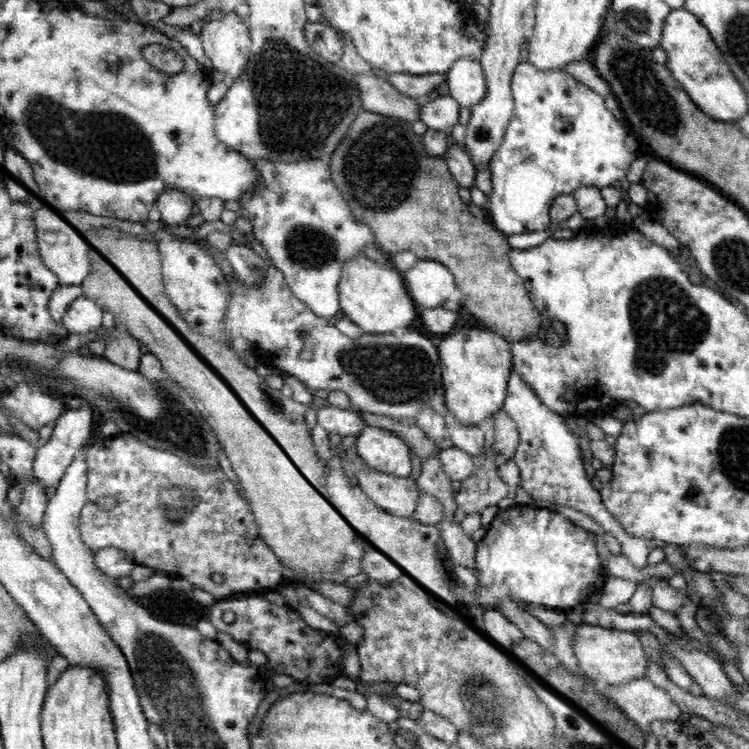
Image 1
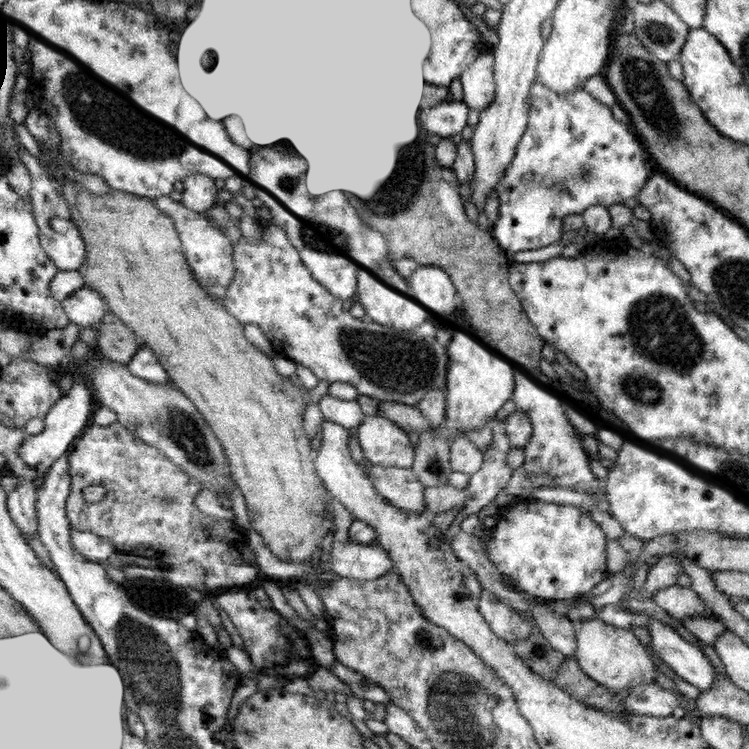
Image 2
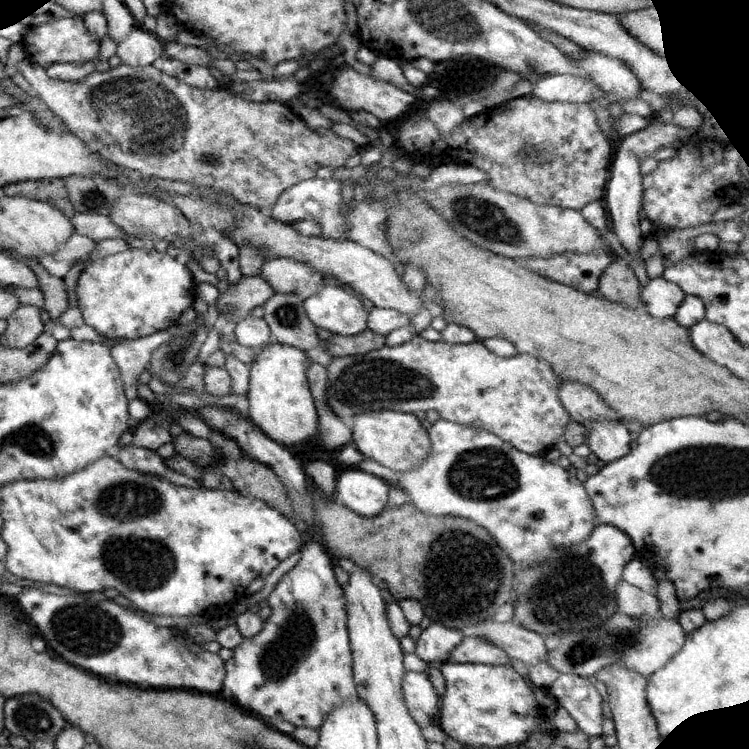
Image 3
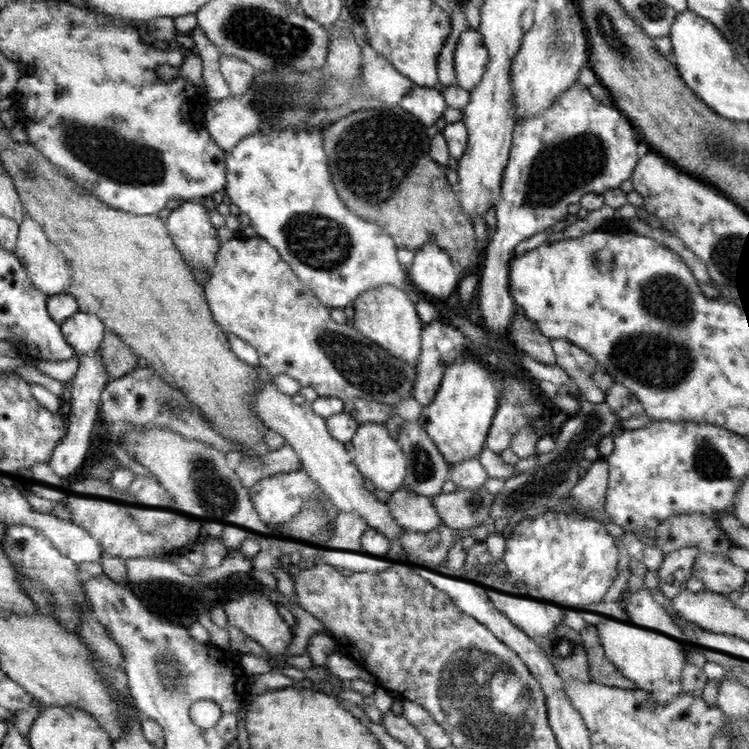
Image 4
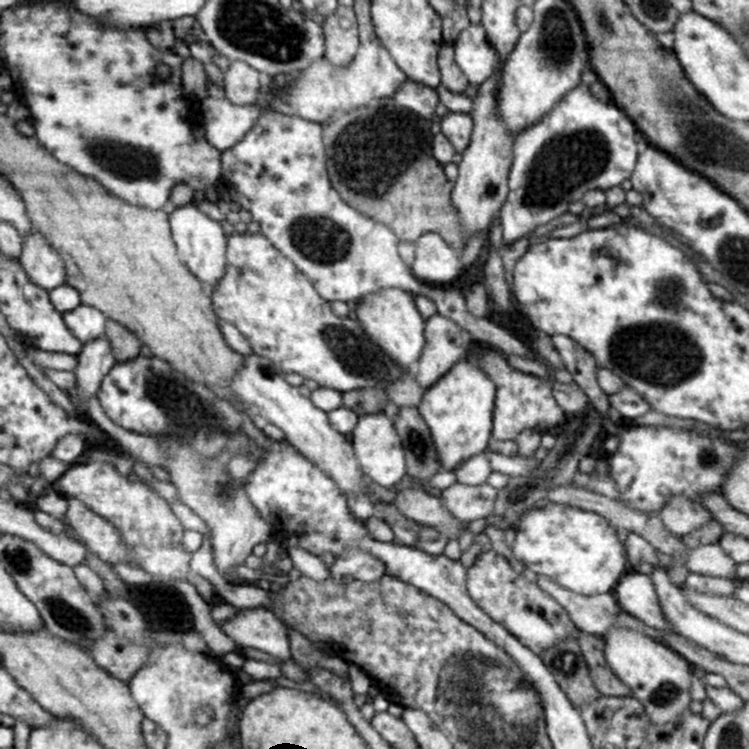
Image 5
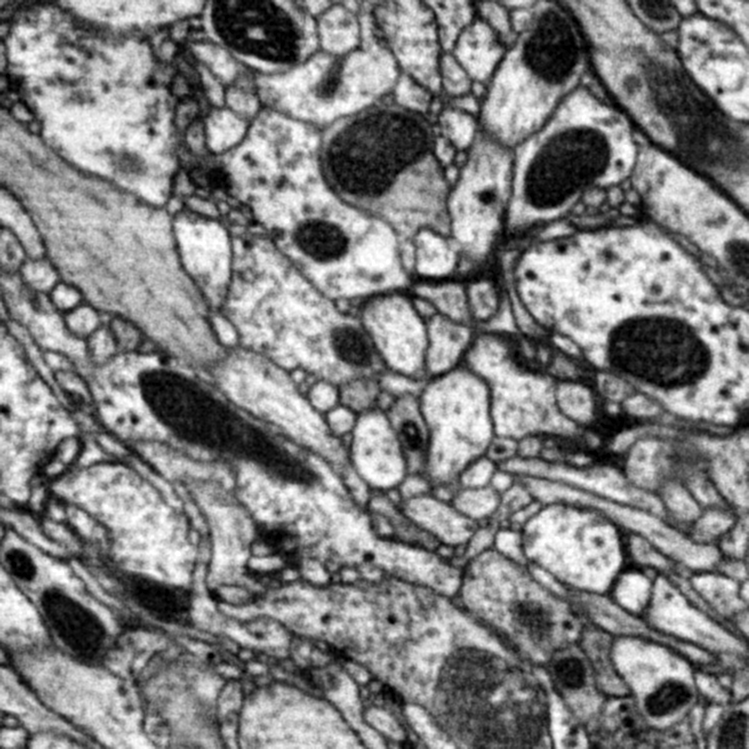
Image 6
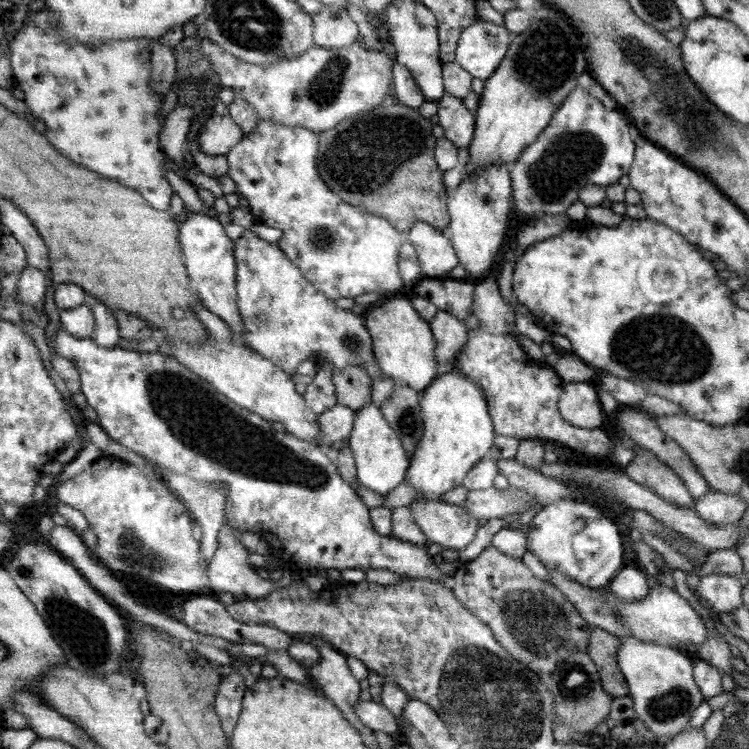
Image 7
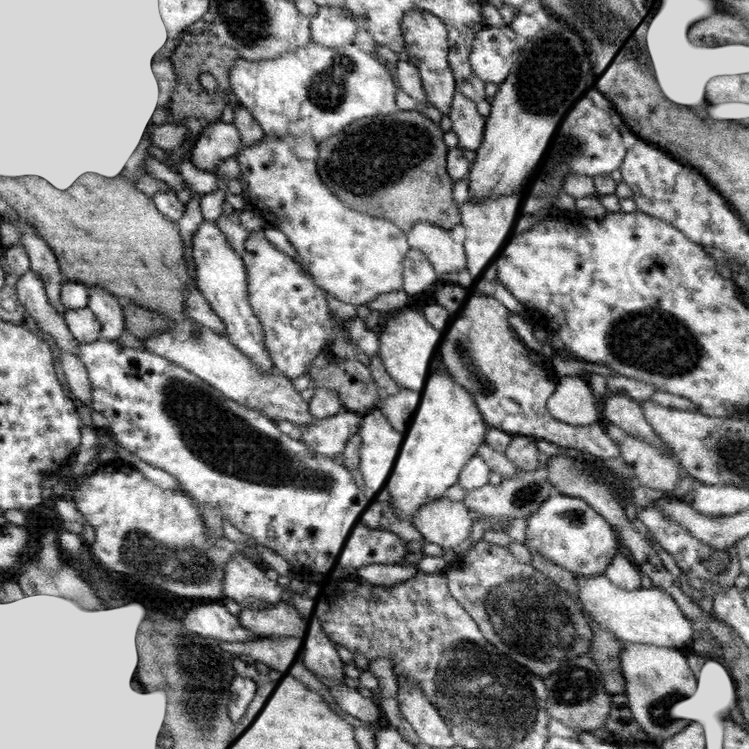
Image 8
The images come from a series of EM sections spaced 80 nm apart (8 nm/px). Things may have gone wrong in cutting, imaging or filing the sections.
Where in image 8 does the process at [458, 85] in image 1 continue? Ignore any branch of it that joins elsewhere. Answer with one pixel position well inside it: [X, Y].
[495, 50]

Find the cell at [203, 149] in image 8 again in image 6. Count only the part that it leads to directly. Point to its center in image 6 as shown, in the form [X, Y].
[224, 130]

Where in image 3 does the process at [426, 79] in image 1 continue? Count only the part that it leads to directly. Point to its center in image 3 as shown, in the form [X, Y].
[472, 648]

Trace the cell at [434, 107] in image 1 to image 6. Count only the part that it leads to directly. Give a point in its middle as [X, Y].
[407, 94]

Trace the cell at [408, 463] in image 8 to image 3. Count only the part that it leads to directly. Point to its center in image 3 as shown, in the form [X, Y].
[280, 404]

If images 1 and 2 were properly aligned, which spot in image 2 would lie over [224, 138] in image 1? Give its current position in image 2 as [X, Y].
[236, 135]

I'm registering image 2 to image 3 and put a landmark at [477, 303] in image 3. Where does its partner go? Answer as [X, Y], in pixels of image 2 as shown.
[253, 387]

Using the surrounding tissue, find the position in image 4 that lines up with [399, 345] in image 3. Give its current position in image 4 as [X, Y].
[339, 397]

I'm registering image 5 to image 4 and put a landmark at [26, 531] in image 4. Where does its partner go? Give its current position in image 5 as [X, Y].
[23, 541]

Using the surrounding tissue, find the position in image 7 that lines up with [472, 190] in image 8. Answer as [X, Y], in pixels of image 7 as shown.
[461, 184]

